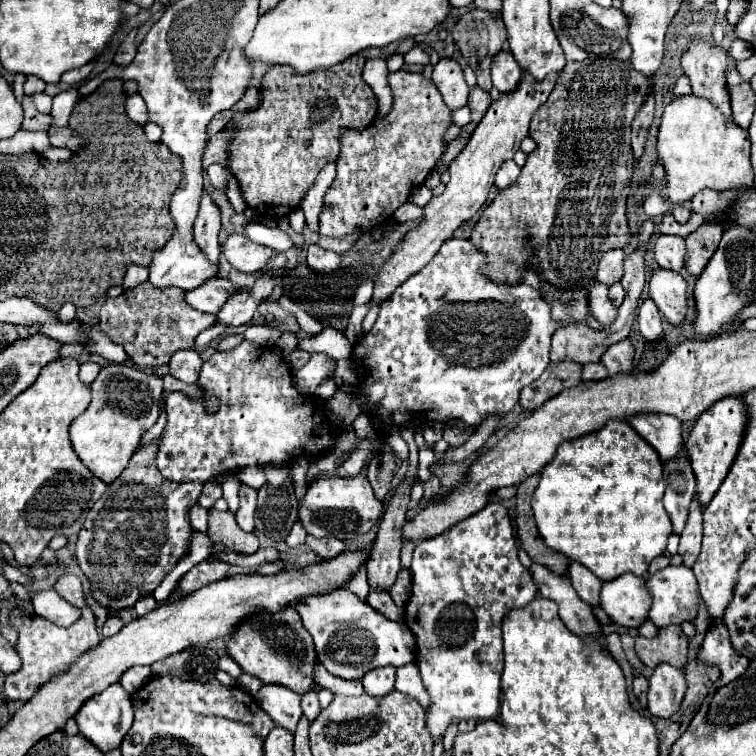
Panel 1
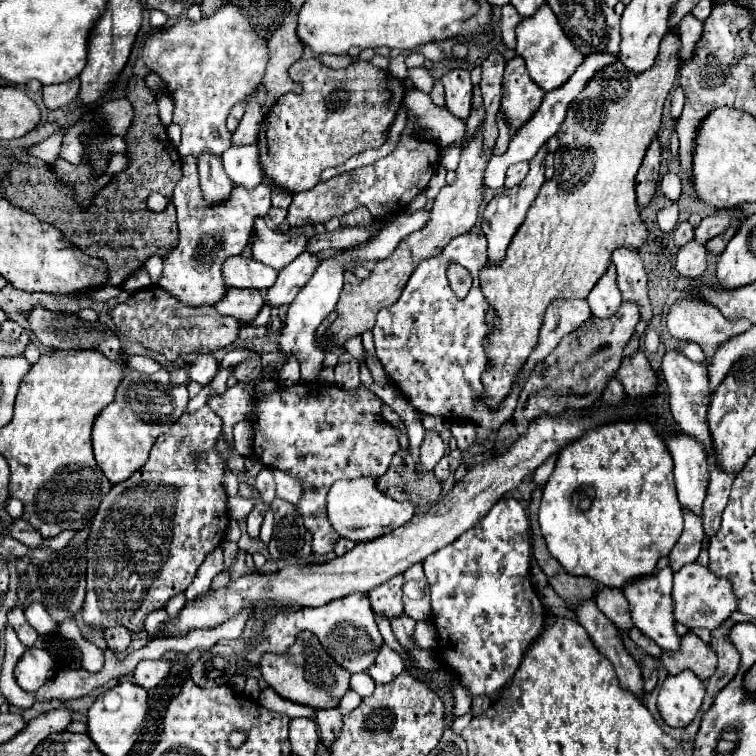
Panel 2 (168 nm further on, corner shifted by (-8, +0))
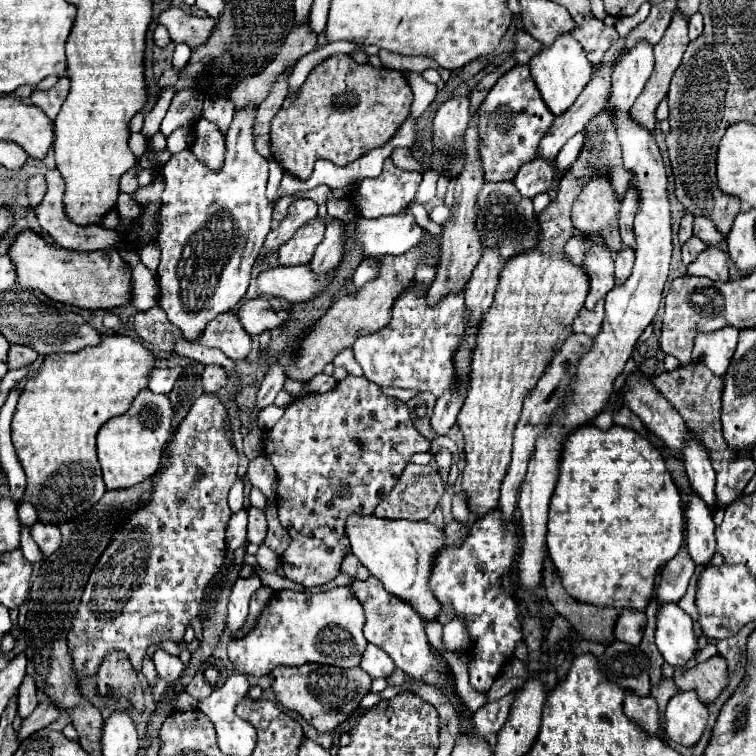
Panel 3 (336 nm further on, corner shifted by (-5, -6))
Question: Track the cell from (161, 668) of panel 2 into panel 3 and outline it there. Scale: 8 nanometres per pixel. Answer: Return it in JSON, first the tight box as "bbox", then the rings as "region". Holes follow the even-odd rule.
{"bbox":[153,648,183,680],"region":[[[159,648],[153,656],[153,662],[155,662],[155,668],[157,668],[157,676],[161,680],[177,680],[179,674],[183,672],[183,662],[179,660],[179,656],[173,656],[169,652],[165,652],[163,648]]]}

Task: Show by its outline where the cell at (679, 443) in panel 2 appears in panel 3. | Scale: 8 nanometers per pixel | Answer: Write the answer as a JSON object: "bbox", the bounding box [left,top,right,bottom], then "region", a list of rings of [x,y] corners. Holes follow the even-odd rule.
{"bbox":[685,492,715,566],"region":[[[689,492],[685,506],[685,536],[689,556],[697,560],[697,566],[707,566],[715,554],[715,524],[709,506],[697,492]]]}

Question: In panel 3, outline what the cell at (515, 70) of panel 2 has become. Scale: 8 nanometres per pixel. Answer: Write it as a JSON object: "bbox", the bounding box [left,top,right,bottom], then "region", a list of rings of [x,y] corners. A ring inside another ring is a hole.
{"bbox":[479,66,553,182],"region":[[[513,66],[509,72],[505,72],[483,104],[479,106],[479,132],[481,132],[481,162],[485,180],[489,182],[501,182],[501,180],[513,180],[517,174],[517,168],[525,162],[535,160],[537,156],[537,144],[541,136],[549,130],[549,124],[553,122],[553,112],[545,108],[545,102],[541,96],[537,96],[537,86],[533,84],[533,78],[529,76],[529,66]]]}

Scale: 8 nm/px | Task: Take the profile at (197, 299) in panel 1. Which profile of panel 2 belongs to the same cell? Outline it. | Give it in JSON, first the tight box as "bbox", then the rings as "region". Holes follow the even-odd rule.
{"bbox":[214,288,264,322],"region":[[[230,288],[214,308],[224,316],[234,316],[242,322],[252,322],[262,306],[264,306],[262,292]]]}

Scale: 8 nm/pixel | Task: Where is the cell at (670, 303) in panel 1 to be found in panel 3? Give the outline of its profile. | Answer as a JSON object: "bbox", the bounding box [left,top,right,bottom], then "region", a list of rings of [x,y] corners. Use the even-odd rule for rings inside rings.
{"bbox":[693,326,739,376],"region":[[[725,326],[717,332],[701,332],[693,340],[693,362],[707,366],[715,376],[723,376],[737,346],[739,330]]]}

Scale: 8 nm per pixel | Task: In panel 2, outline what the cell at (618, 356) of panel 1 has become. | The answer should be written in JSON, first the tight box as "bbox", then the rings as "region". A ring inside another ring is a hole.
{"bbox":[616,352,658,398],"region":[[[636,352],[632,358],[624,360],[616,372],[618,382],[624,386],[628,398],[648,398],[656,394],[658,380],[656,372],[650,368],[650,362],[644,352]]]}

